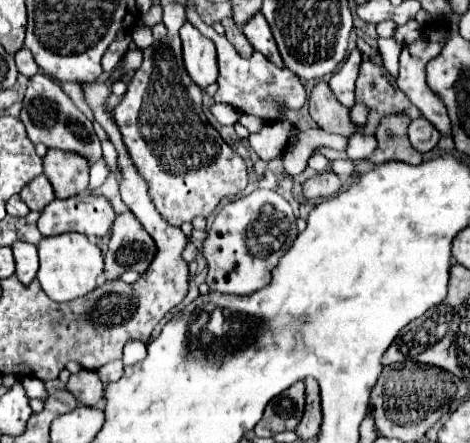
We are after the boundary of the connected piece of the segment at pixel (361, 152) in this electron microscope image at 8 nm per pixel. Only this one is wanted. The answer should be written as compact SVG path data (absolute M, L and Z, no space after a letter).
M353 135L349 137L349 145L347 145L347 157L357 161L357 159L367 159L369 153L373 153L377 149L377 139L375 137L365 137L365 135Z

